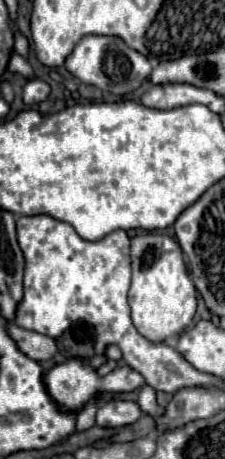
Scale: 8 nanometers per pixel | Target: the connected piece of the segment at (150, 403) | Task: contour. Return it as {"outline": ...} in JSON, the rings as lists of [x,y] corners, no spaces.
{"outline":[[[145,385],[145,387],[141,389],[137,403],[139,403],[139,407],[141,407],[141,411],[143,411],[145,415],[155,417],[155,415],[159,413],[159,405],[157,405],[157,401],[155,401],[155,391],[153,391],[149,385]]]}

